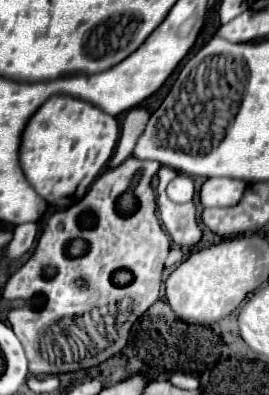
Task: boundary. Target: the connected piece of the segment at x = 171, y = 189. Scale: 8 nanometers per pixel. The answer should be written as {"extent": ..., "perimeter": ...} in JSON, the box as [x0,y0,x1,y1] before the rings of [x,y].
{"extent":[167,174,195,202],"perimeter":[[[179,174],[175,180],[169,182],[167,196],[173,202],[191,202],[193,196],[195,196],[195,182],[189,176]]]}

